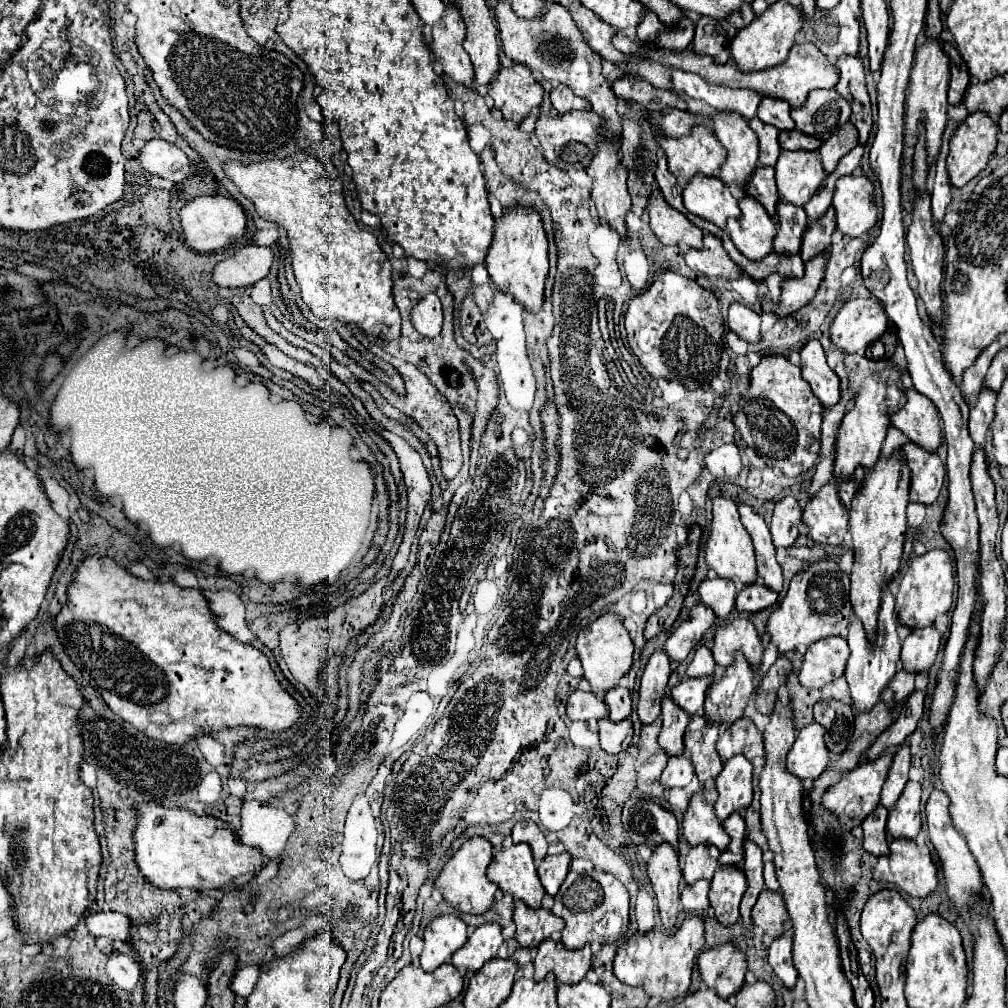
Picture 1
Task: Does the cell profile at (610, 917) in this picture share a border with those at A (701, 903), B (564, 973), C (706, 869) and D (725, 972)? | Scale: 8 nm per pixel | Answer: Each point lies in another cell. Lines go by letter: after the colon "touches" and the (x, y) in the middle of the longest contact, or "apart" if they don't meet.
A: apart
B: touches (572, 949)
C: apart
D: apart

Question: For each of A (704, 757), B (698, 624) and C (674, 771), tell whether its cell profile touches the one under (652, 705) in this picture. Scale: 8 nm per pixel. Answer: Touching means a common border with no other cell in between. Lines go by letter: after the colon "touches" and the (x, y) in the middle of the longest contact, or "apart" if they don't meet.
A: apart
B: touches (668, 656)
C: apart

